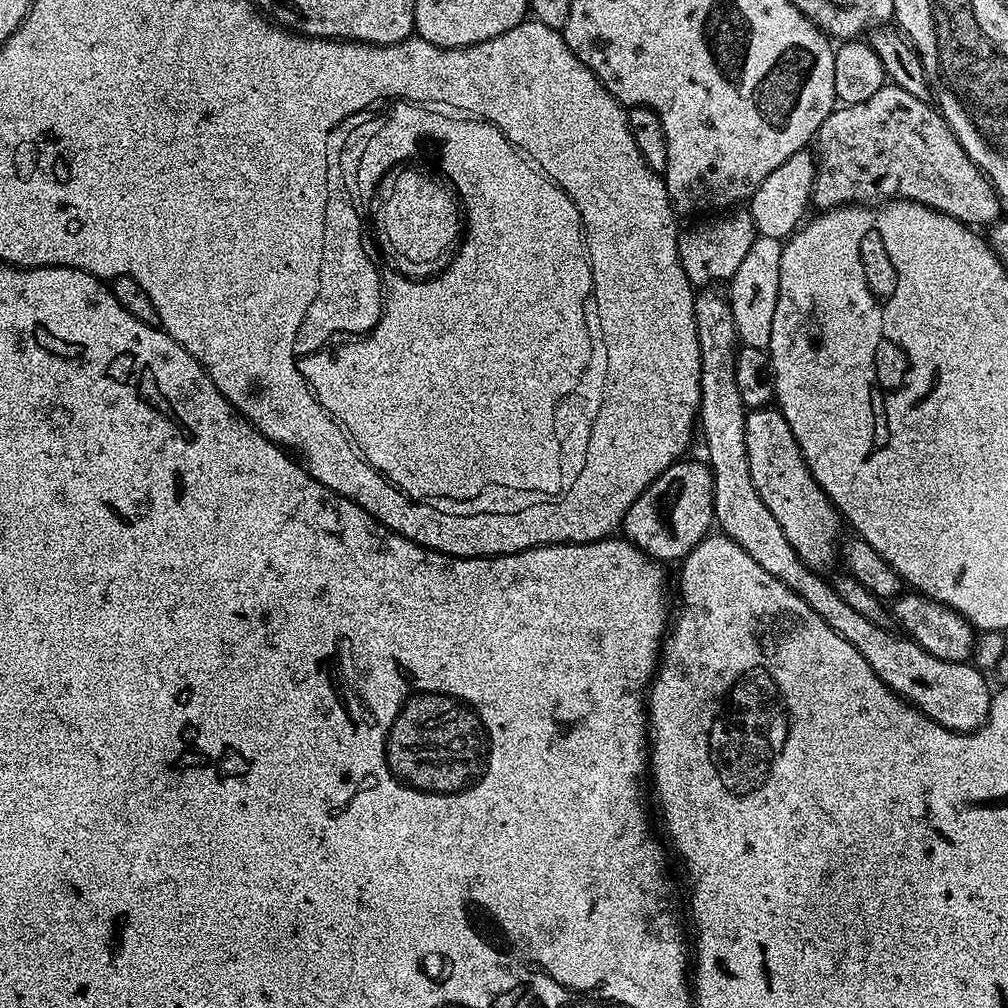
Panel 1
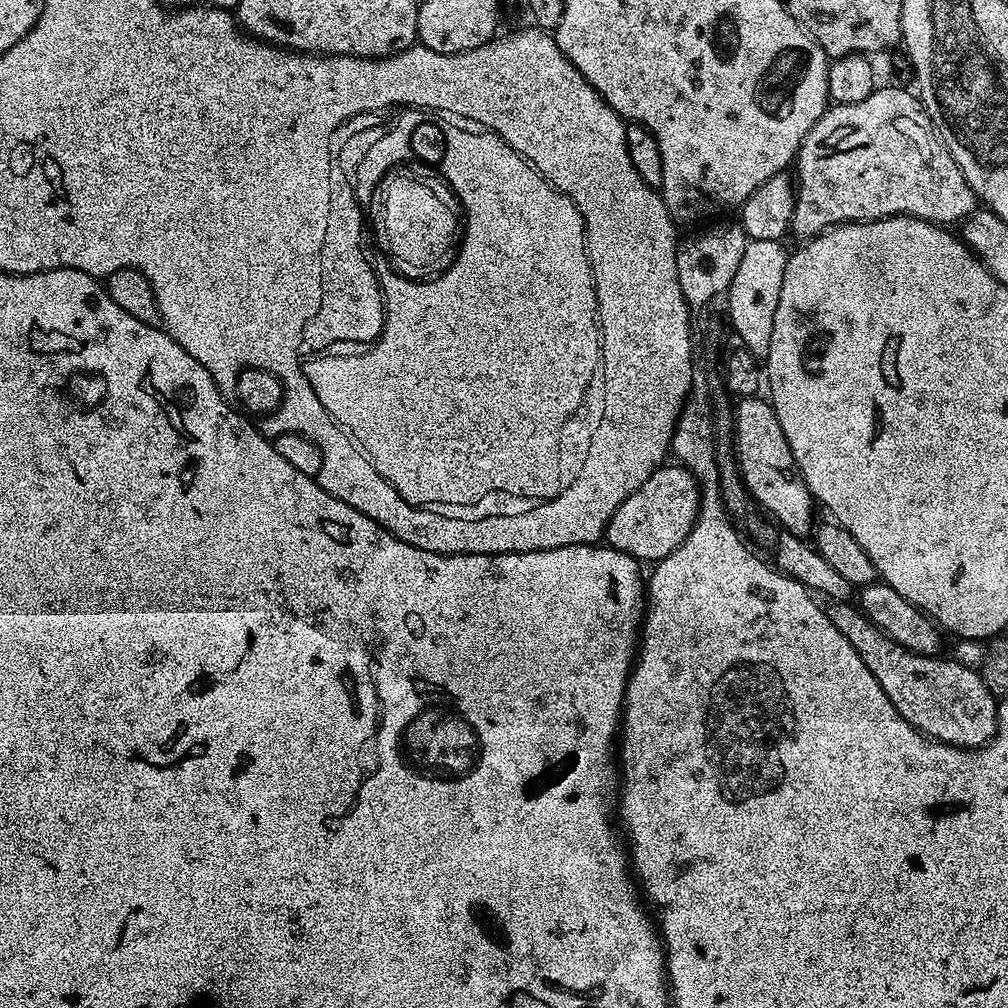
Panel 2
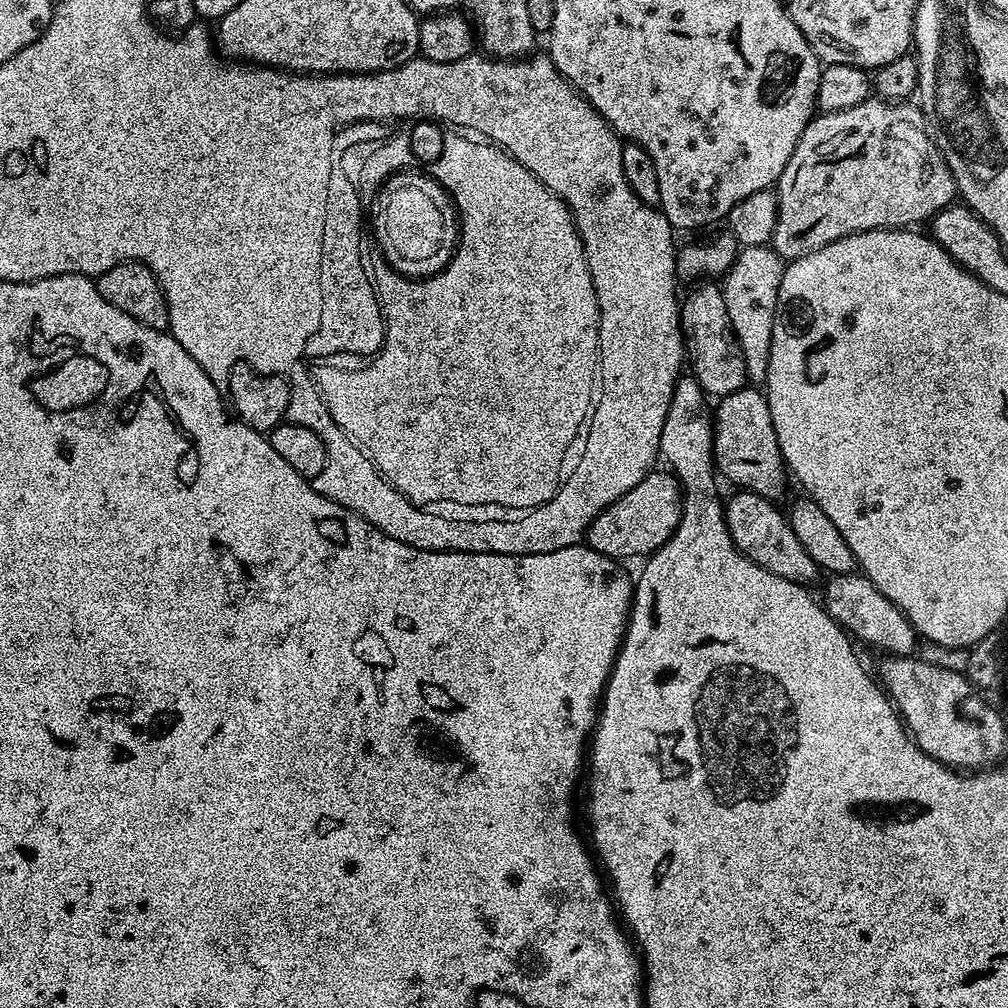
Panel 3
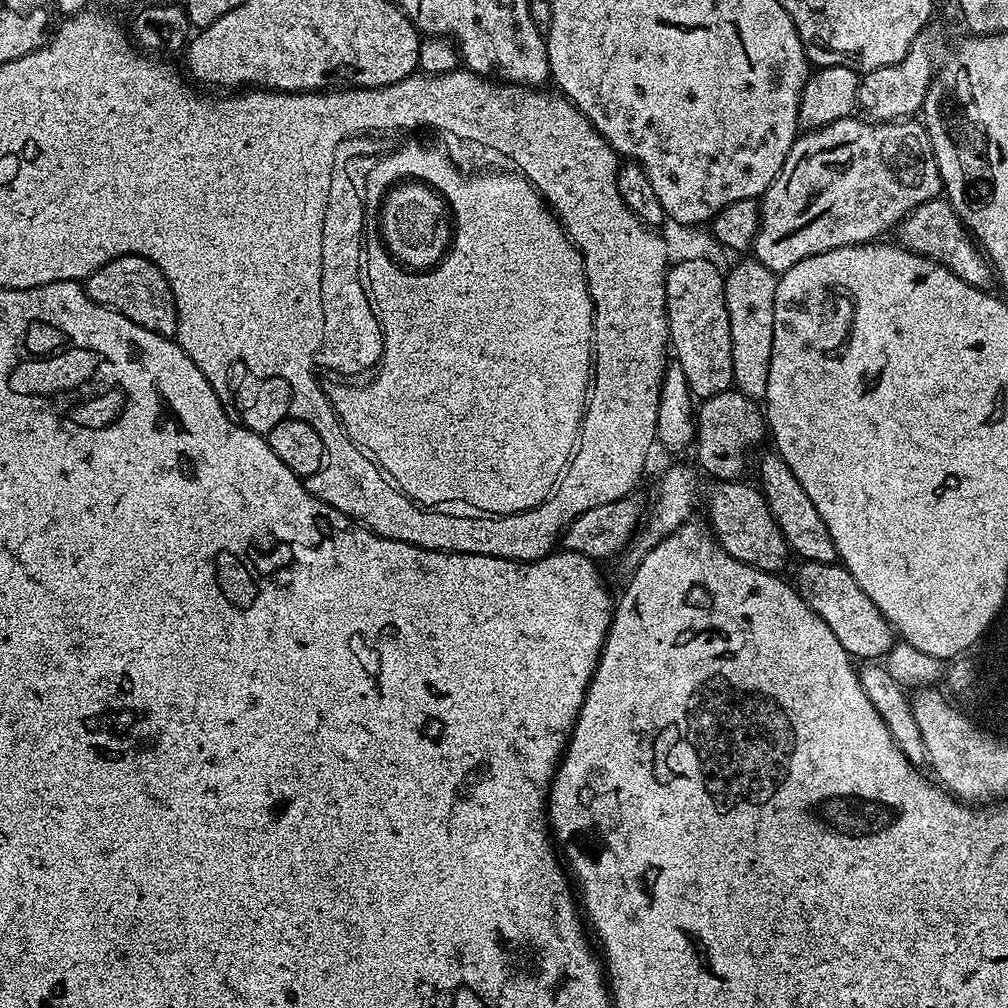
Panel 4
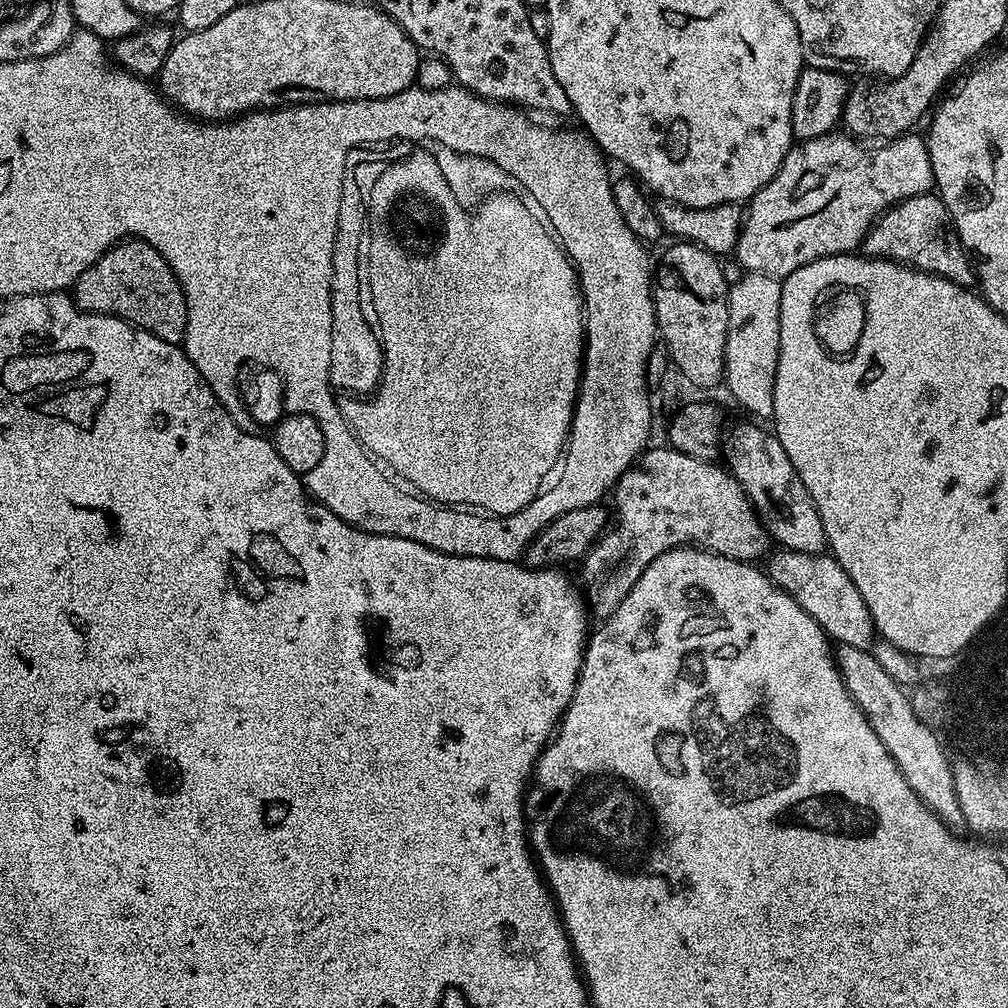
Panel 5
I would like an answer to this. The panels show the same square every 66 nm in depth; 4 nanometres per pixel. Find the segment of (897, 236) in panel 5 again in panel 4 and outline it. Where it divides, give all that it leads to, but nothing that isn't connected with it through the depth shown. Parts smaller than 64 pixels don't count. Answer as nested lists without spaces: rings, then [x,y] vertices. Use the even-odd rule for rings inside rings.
[[[937,198],[930,202],[922,202],[898,225],[898,243],[902,248],[909,248],[920,256],[930,258],[939,264],[945,264],[966,286],[974,286],[983,292],[992,292],[994,288],[994,273],[992,264],[976,243],[968,227],[958,218],[952,204],[947,198]]]

